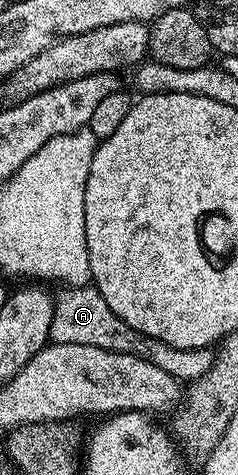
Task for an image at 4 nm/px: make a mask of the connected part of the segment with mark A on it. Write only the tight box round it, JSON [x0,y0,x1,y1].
[51,286,215,382]

